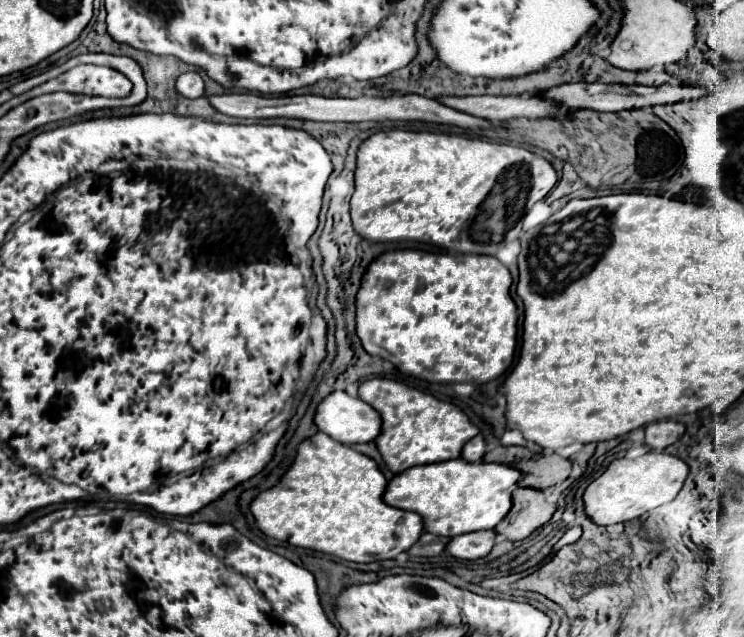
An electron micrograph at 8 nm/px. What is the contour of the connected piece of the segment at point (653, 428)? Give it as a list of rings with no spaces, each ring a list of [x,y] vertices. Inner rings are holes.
[[[677,421],[651,423],[645,427],[645,443],[655,451],[663,451],[669,445],[673,445],[675,441],[679,441],[679,437],[683,433],[685,433],[685,425],[681,425]]]

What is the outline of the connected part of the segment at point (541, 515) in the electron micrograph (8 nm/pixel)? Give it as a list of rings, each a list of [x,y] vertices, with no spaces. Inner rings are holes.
[[[517,487],[513,491],[513,507],[507,517],[495,527],[495,531],[511,541],[521,541],[529,537],[535,529],[545,525],[555,511],[557,505],[549,503],[543,491]]]

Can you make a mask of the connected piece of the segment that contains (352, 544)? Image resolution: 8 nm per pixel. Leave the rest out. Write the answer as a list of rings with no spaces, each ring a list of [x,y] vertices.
[[[317,433],[299,445],[297,459],[291,465],[291,469],[283,475],[281,483],[261,493],[253,501],[251,511],[255,515],[257,527],[267,537],[273,537],[277,541],[287,541],[295,547],[327,553],[343,561],[371,563],[371,561],[395,559],[399,553],[413,547],[425,529],[419,513],[399,511],[397,507],[387,505],[383,501],[385,489],[387,489],[387,479],[371,457],[331,439],[325,433]]]

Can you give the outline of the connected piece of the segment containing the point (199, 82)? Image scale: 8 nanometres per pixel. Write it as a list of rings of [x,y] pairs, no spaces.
[[[189,71],[189,73],[179,75],[175,87],[183,97],[189,97],[189,99],[197,99],[197,97],[201,97],[205,93],[203,79],[201,79],[201,75],[197,71]]]

